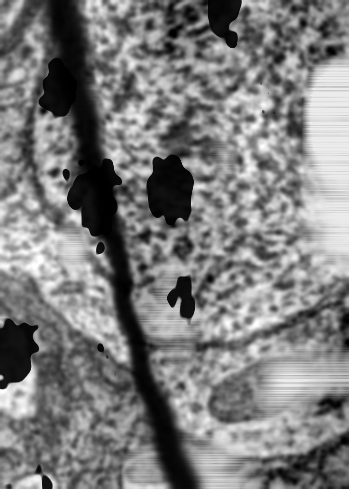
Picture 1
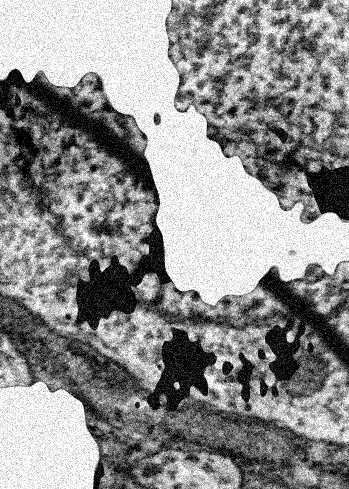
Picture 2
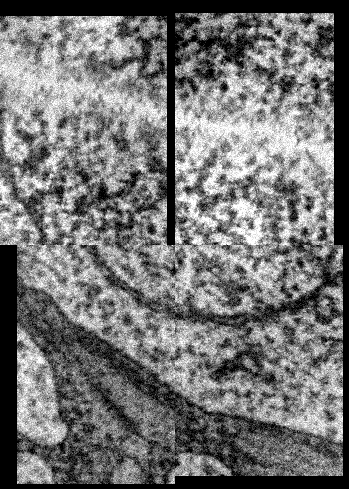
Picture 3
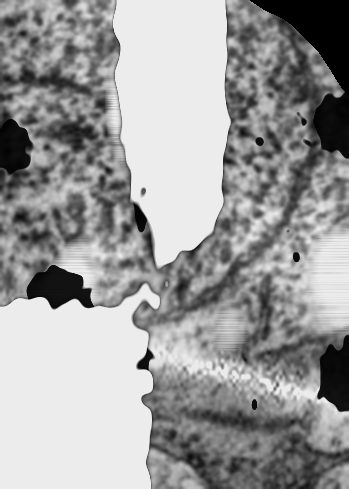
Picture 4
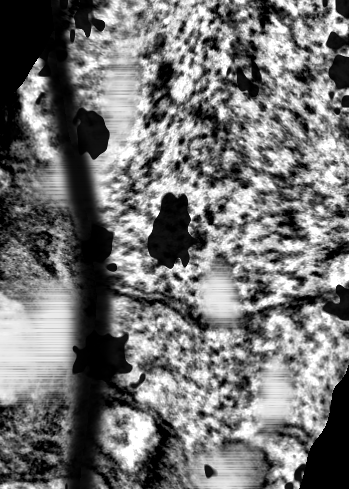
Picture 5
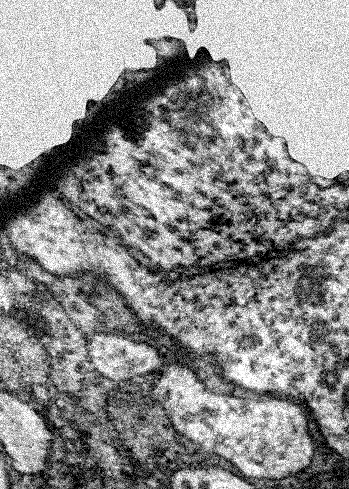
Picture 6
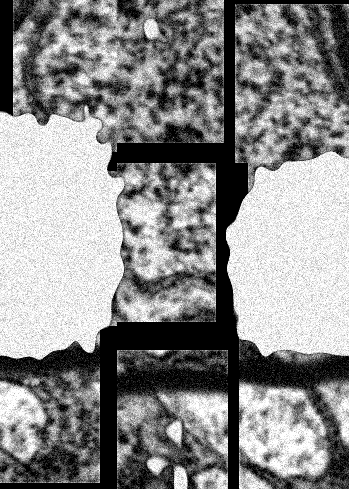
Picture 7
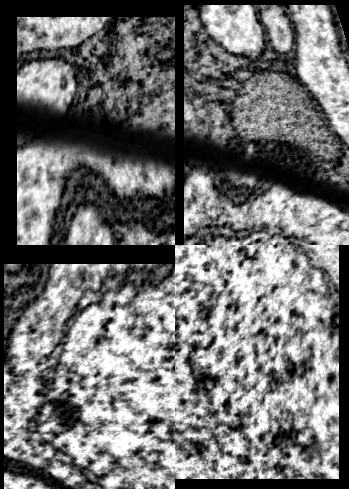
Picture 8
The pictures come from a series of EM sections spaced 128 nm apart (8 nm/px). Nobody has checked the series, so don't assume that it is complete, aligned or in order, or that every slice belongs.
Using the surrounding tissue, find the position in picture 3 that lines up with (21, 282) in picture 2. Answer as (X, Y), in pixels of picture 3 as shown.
(41, 285)

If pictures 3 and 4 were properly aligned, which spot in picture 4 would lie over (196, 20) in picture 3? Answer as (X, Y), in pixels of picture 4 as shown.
(60, 38)

